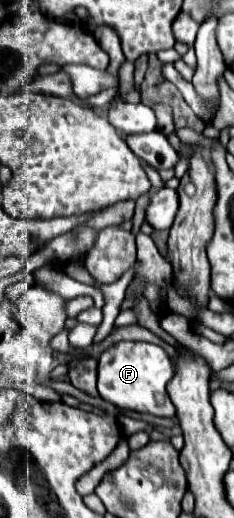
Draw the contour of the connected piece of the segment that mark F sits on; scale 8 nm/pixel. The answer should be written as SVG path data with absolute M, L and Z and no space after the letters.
M121 341L101 353L99 357L99 395L117 405L137 413L151 413L155 417L175 417L175 405L167 395L167 383L173 379L175 365L169 355L153 343Z

